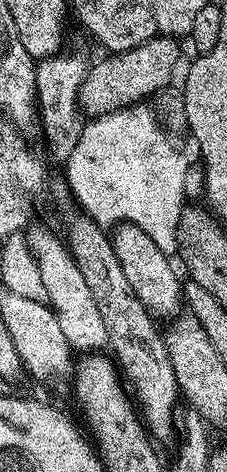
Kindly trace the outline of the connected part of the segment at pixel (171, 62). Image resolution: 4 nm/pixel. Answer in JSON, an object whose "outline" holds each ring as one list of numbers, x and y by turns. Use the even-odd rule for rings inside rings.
{"outline":[[159,34,136,49,111,54,106,57,110,59,100,60,95,67,93,64,80,85,78,105,81,114,95,117,112,113,114,110,141,104,149,100,149,95,164,90,174,75,174,66,178,63,178,44,177,38]]}

